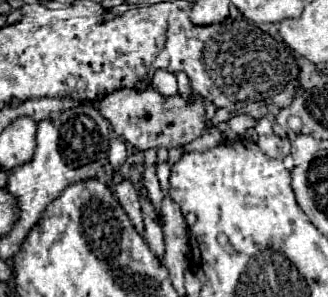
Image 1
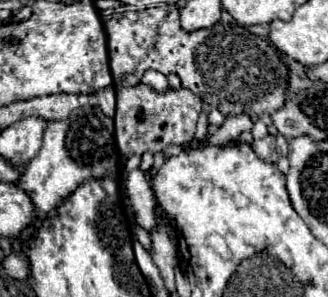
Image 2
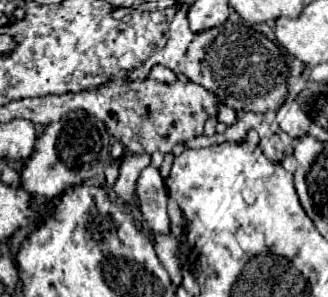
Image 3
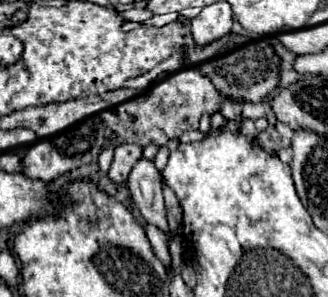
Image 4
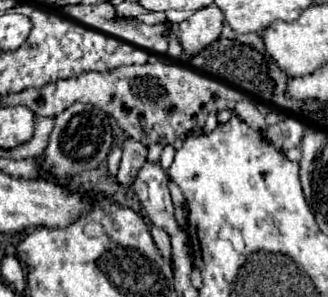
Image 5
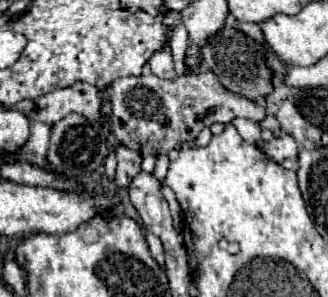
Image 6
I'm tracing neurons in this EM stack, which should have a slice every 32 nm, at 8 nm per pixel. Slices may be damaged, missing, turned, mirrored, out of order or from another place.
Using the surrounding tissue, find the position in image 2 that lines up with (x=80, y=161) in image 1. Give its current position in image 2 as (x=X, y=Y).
(x=91, y=158)

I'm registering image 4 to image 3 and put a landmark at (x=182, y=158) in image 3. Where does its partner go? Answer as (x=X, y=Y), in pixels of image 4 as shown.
(x=179, y=151)

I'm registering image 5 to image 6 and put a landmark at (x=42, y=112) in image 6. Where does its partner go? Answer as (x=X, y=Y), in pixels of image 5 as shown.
(x=46, y=103)

